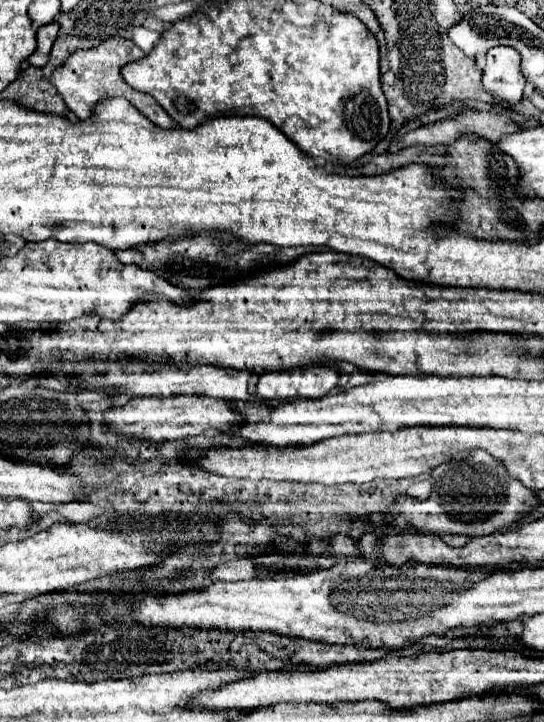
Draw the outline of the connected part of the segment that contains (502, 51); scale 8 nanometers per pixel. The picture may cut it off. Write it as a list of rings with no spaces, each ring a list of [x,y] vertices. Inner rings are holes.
[[[496,46],[488,50],[482,84],[488,94],[502,102],[518,104],[526,84],[520,72],[520,54],[510,46]]]

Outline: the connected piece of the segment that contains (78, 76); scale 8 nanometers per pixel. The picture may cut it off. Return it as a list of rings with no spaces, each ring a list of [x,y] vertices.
[[[110,38],[104,44],[90,48],[90,50],[76,50],[72,54],[72,58],[68,58],[58,72],[52,74],[52,84],[56,86],[56,90],[62,94],[66,106],[80,118],[86,120],[92,116],[94,106],[104,100],[104,98],[116,98],[122,96],[126,98],[136,110],[140,110],[150,122],[154,122],[160,128],[174,128],[172,118],[164,112],[164,108],[148,94],[142,94],[138,90],[134,90],[132,86],[128,86],[120,74],[122,66],[126,66],[128,62],[136,62],[142,60],[146,54],[132,42],[126,38]]]

